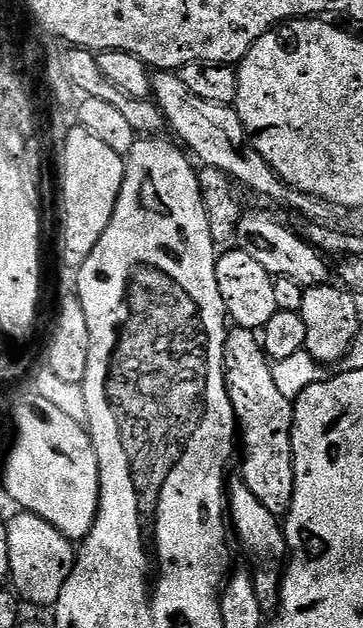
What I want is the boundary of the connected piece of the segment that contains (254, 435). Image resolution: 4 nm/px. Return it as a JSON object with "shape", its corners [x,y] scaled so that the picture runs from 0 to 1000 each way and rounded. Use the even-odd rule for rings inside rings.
{"shape":[[[636,522],[617,546],[623,621],[639,635],[645,669],[661,685],[661,764],[771,826],[799,814],[810,787],[810,726],[804,686],[810,685],[810,642],[760,616],[749,604],[749,576],[722,556],[713,532],[694,524]]]}

